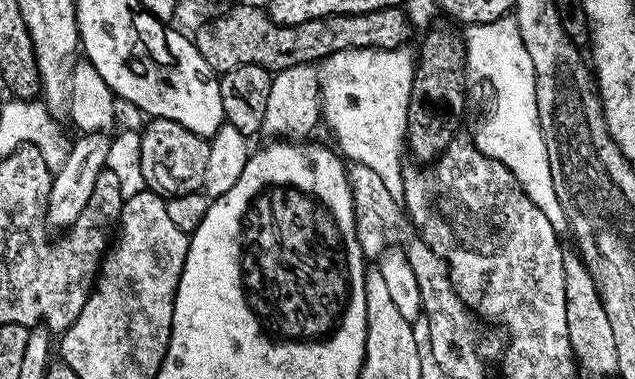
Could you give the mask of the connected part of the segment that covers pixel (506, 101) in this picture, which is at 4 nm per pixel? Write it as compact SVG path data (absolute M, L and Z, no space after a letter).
M515 18L495 19L492 23L473 23L462 35L466 71L469 76L481 79L492 90L492 96L476 123L474 142L483 155L497 159L523 189L546 213L550 225L557 229L567 228L568 219L554 193L554 177L550 177L550 157L546 153L546 141L540 128L538 101L536 100L536 78L534 61L526 53L522 33Z

